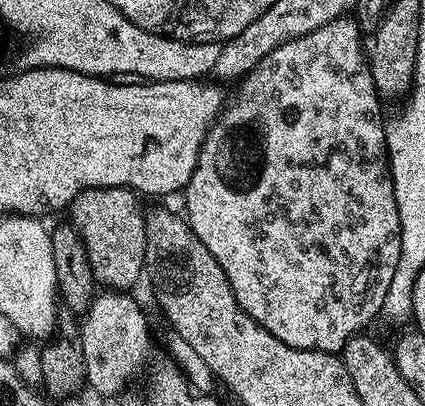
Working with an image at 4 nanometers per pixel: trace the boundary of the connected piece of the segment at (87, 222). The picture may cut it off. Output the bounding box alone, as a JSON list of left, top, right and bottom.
[68,186,146,292]

